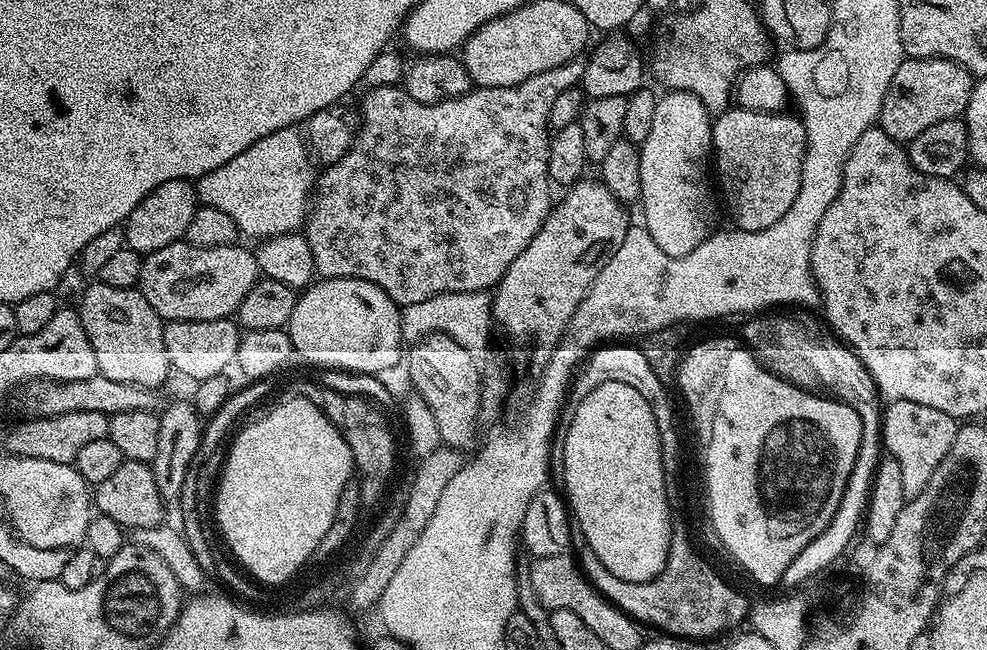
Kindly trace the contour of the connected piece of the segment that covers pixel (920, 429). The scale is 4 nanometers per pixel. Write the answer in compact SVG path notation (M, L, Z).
M894 400L887 407L882 412L882 444L887 455L898 462L902 470L902 490L905 497L911 498L921 492L926 482L930 482L942 458L946 458L946 450L954 446L958 420L931 406L918 406L918 402Z

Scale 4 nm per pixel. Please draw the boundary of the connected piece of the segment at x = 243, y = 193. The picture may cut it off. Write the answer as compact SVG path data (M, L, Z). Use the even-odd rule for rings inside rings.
M293 126L258 138L238 158L230 158L226 166L218 166L218 170L200 177L194 187L203 207L223 210L234 218L234 226L238 226L241 234L261 242L272 236L295 233L305 223L317 175L305 133Z

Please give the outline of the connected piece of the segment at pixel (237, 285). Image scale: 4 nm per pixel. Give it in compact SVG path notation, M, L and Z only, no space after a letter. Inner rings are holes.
M187 242L162 246L162 250L143 257L138 291L165 322L227 320L262 276L255 255L240 247L231 244L203 248Z

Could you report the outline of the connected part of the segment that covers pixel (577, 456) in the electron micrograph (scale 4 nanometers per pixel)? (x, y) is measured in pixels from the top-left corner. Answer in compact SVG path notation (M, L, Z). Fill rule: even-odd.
M603 382L583 398L574 410L573 420L563 429L564 488L566 503L575 527L590 546L593 556L614 578L645 584L659 576L668 561L674 516L670 507L670 488L664 484L663 452L658 426L650 404L624 382Z

